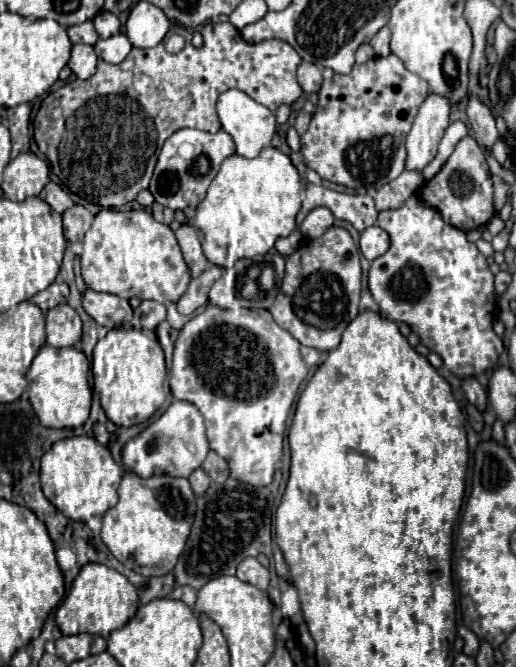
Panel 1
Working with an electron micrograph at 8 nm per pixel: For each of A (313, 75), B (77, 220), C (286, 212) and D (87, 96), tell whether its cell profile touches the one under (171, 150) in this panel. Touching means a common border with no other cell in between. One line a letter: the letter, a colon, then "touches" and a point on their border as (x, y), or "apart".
A: apart
B: apart
C: touches (214, 177)
D: touches (168, 137)

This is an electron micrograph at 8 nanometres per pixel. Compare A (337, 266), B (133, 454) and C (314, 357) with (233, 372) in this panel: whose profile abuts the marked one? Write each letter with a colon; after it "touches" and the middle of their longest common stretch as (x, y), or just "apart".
A: touches (284, 328)
B: touches (202, 417)
C: touches (303, 359)

